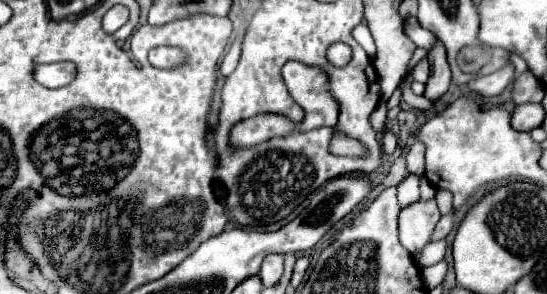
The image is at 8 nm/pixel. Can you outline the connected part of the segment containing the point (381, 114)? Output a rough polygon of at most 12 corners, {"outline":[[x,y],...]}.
{"outline":[[381,100],[370,115],[370,123],[380,132],[387,121],[387,105]]}

